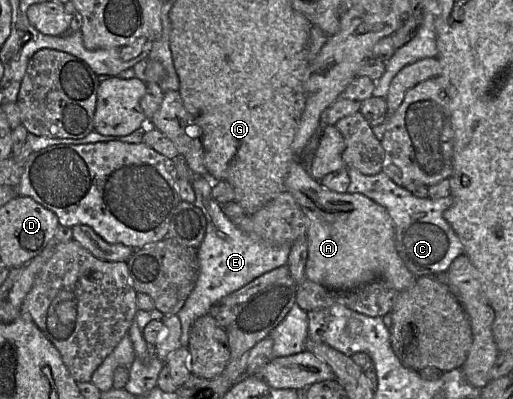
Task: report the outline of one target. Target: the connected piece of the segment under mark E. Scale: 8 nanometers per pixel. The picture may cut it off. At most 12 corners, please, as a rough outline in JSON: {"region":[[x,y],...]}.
{"region":[[194,176],[207,227],[194,288],[177,313],[180,344],[222,298],[287,265],[291,244],[239,229]]}

